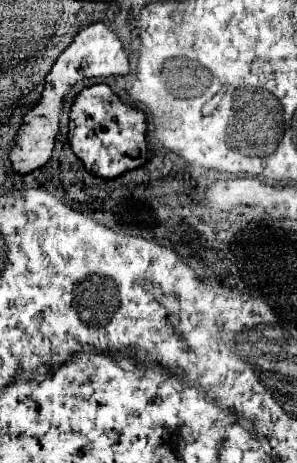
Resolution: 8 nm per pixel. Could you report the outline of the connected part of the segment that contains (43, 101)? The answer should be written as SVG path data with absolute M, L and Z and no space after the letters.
M94 23L84 27L74 37L74 41L60 53L60 57L52 65L52 71L46 75L40 101L22 117L16 143L10 151L12 169L16 173L26 175L42 167L50 159L54 149L54 137L58 133L58 115L62 109L62 97L74 83L82 81L84 77L110 77L110 75L126 75L126 73L128 73L128 57L124 53L120 39L104 23Z

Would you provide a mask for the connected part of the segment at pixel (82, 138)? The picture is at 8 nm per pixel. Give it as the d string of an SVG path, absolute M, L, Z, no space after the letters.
M92 85L82 89L72 103L68 143L92 175L114 179L146 163L146 117L140 109L124 105L108 85Z

